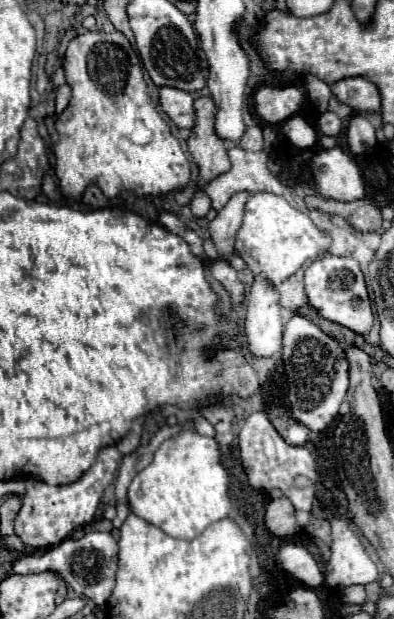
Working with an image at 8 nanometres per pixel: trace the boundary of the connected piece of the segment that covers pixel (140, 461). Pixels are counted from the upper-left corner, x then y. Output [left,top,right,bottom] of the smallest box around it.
[113,425,181,529]

